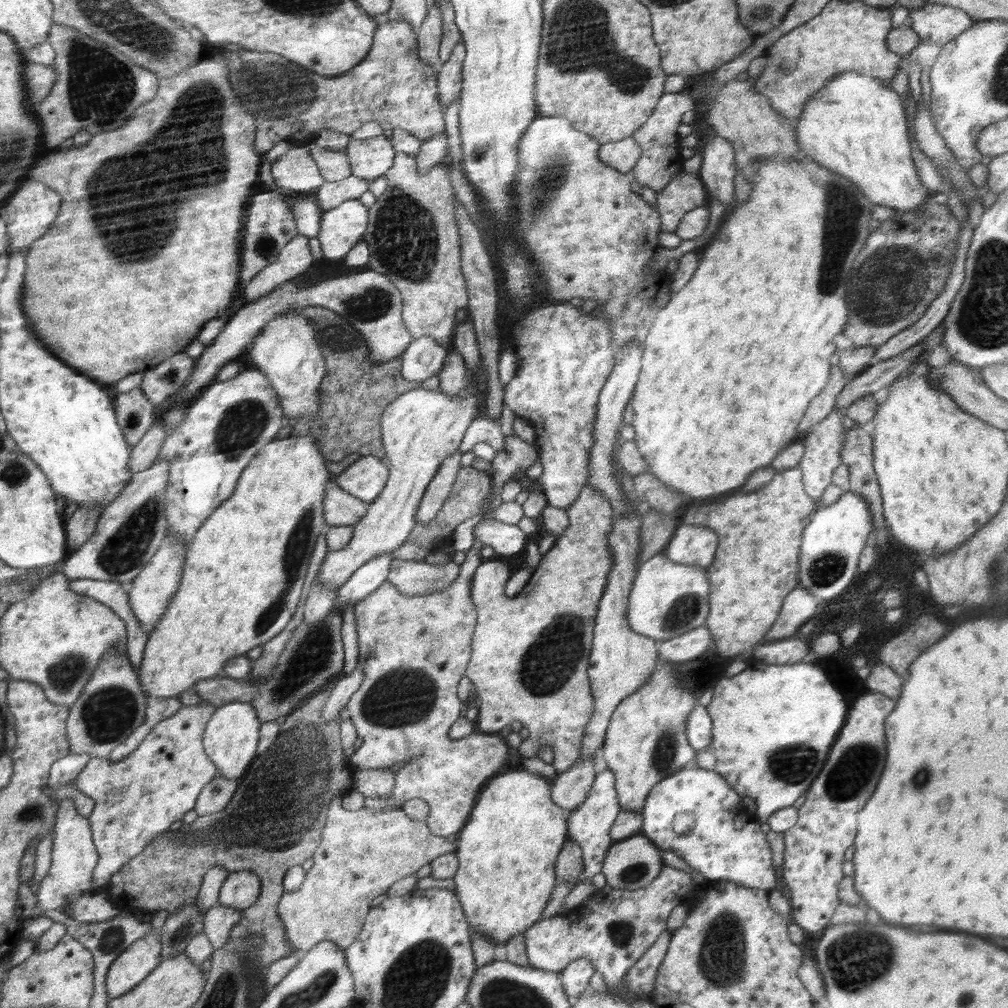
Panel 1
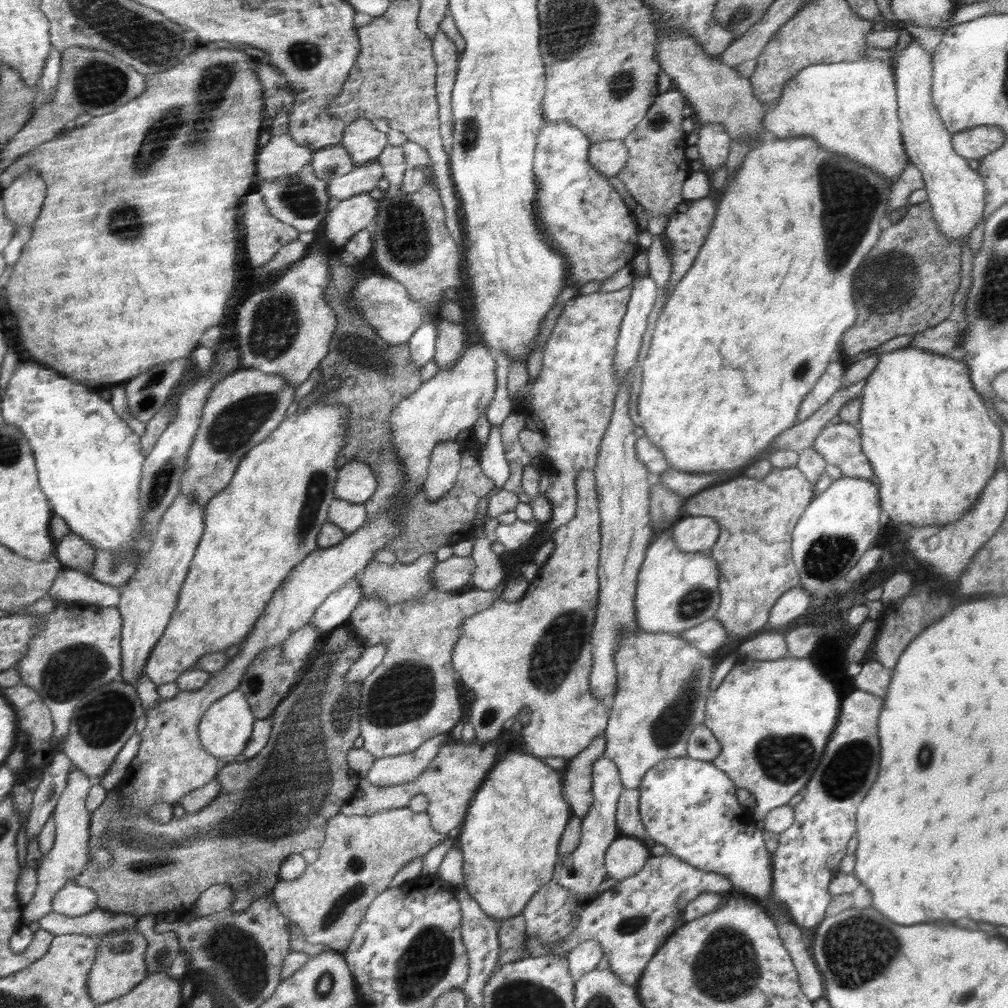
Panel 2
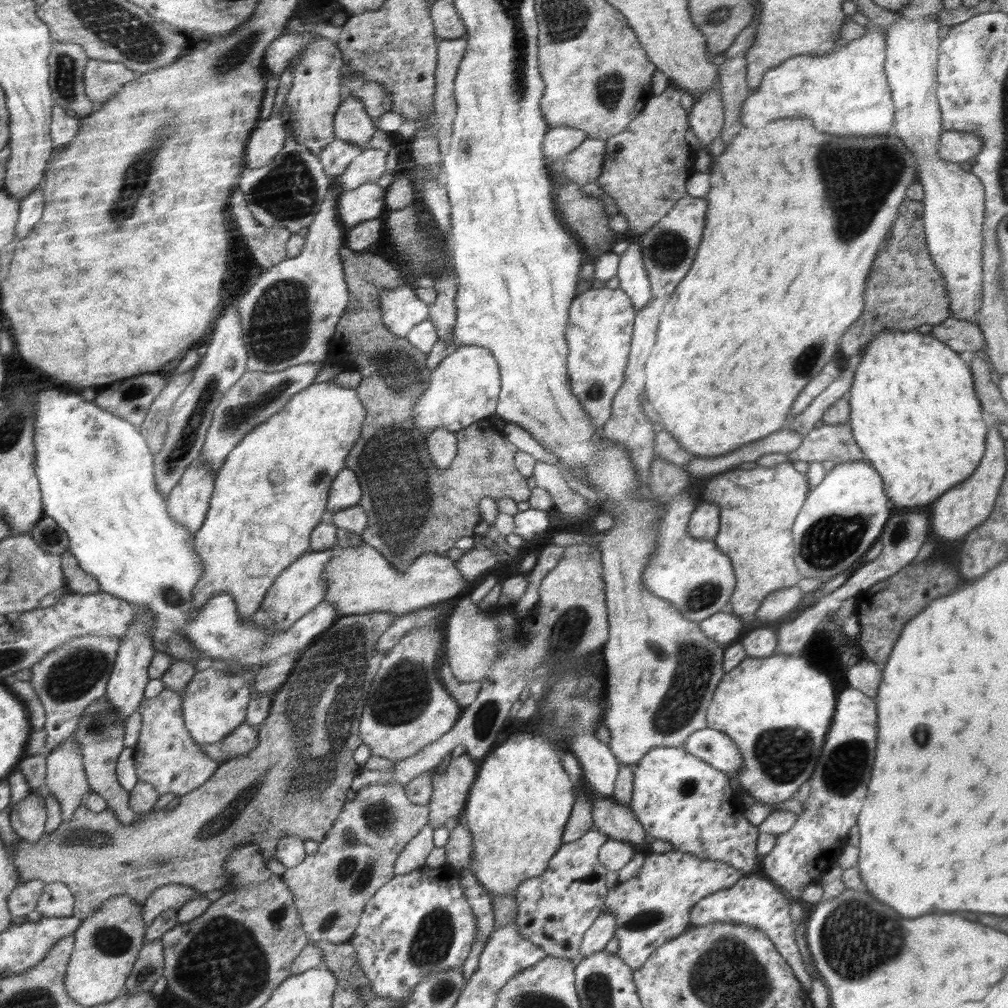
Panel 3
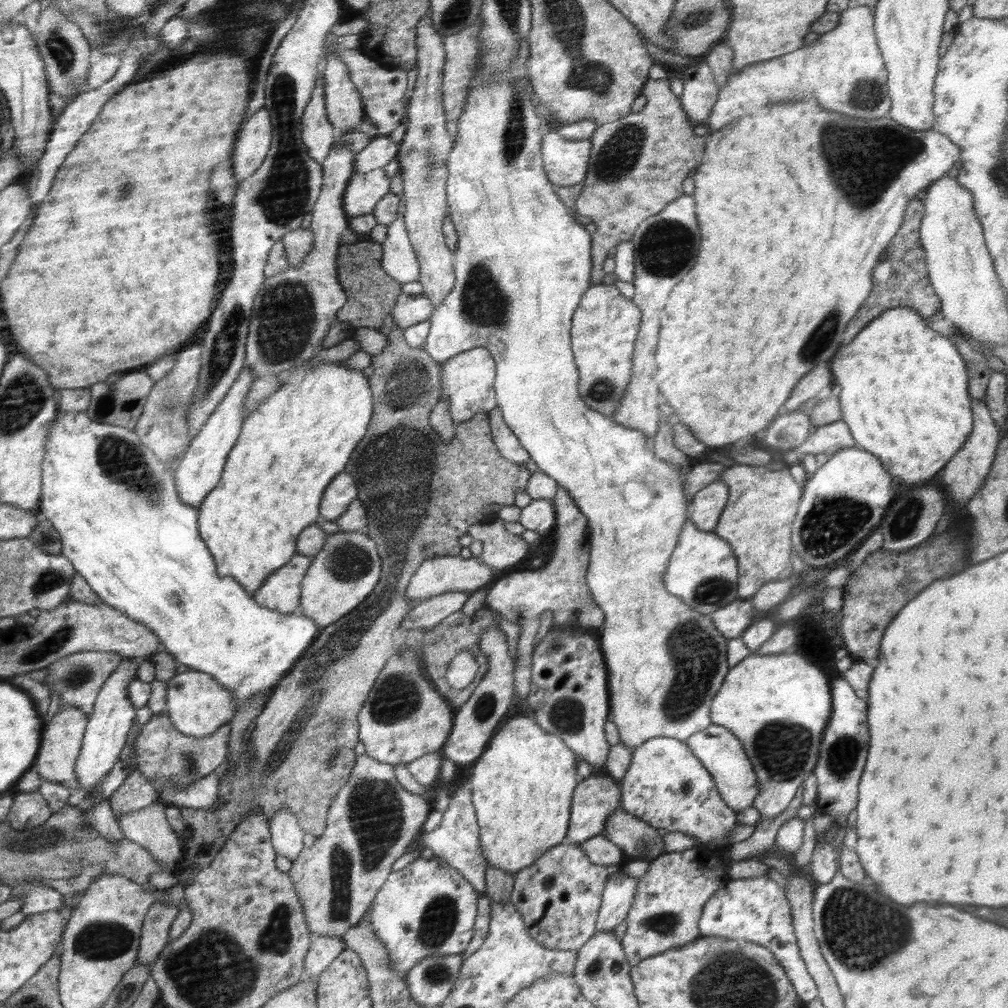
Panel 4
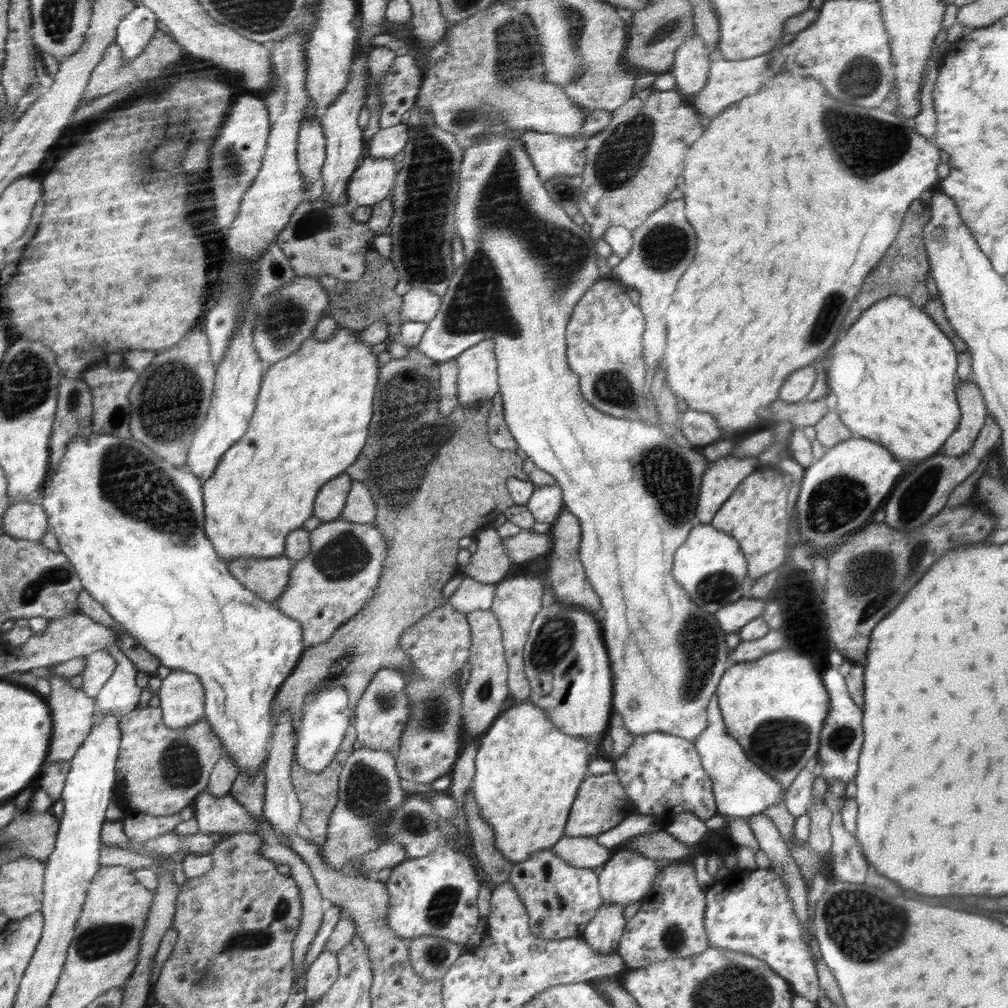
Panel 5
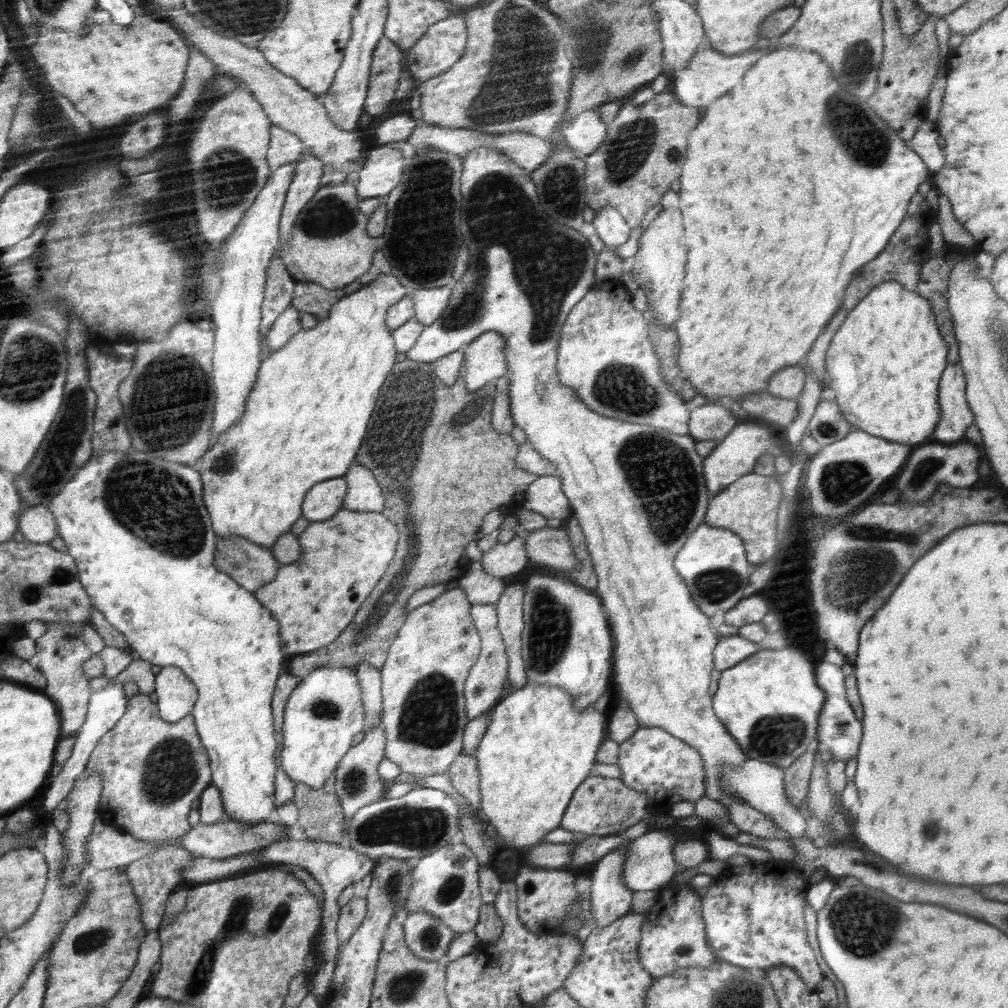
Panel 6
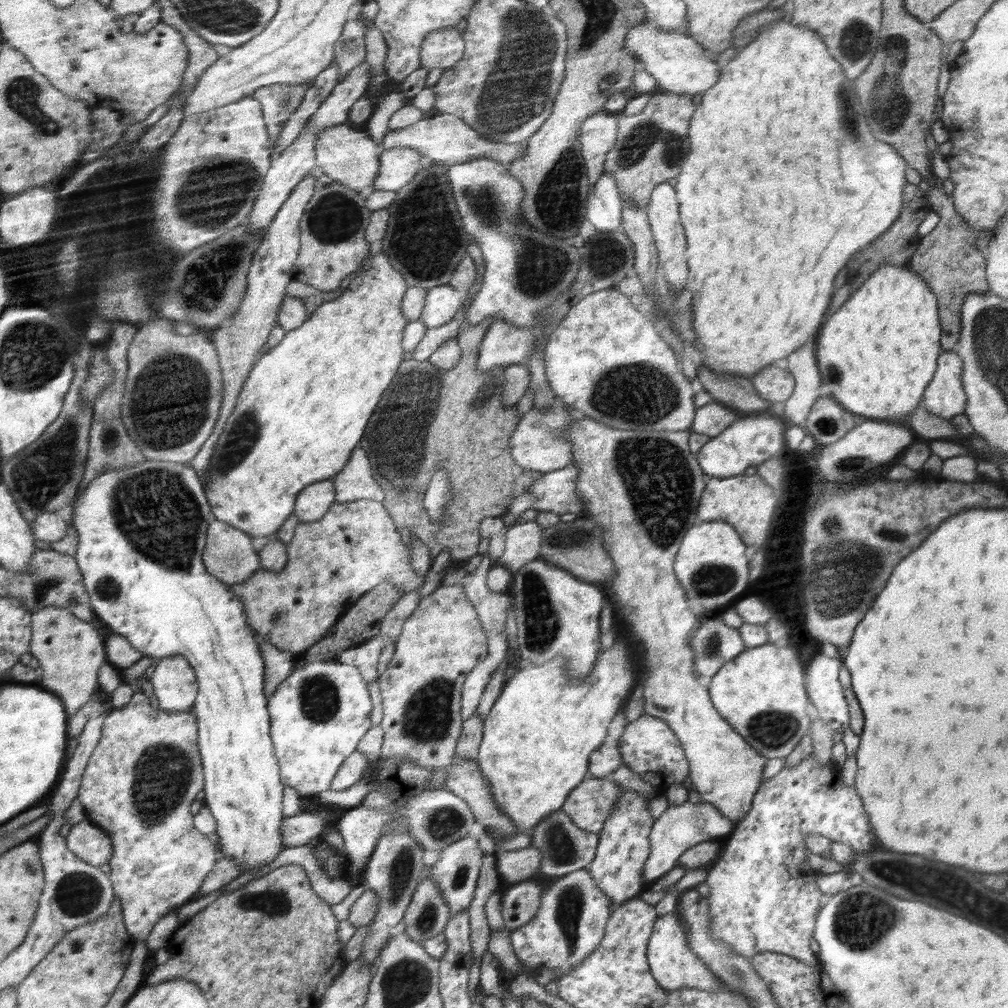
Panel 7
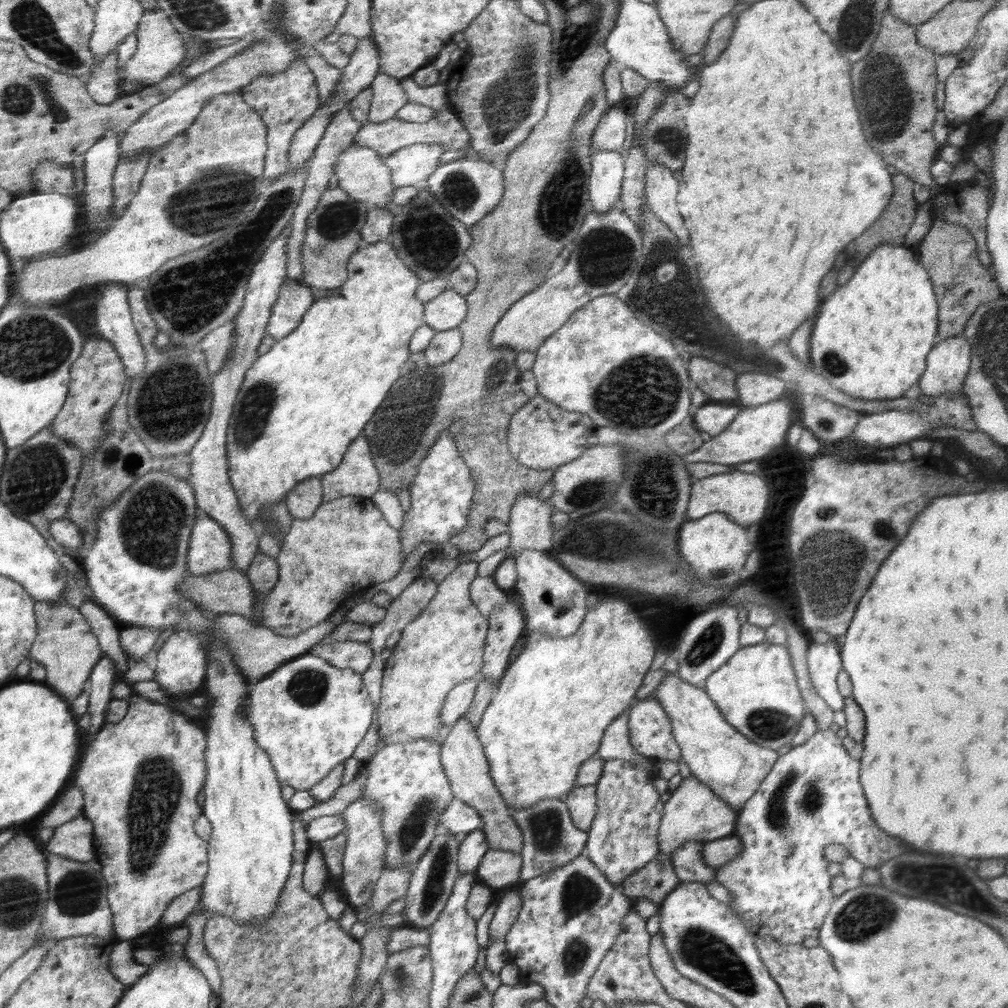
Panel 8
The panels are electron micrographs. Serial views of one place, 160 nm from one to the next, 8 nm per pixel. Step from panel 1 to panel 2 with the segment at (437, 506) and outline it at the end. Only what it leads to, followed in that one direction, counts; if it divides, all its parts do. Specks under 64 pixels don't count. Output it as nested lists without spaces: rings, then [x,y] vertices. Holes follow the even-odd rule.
[[[455,440],[444,441],[432,452],[430,472],[423,488],[428,502],[442,500],[454,488],[461,468],[462,446]]]

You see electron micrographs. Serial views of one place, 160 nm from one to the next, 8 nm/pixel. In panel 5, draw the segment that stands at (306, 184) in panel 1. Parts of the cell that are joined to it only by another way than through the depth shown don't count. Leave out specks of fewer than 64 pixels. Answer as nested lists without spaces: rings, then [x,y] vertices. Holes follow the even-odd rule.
[[[243,92],[231,106],[230,114],[220,134],[216,136],[214,145],[209,149],[212,158],[212,194],[214,194],[214,224],[216,228],[229,228],[239,216],[240,205],[259,170],[263,166],[263,158],[267,152],[268,132],[271,132],[271,122],[268,122],[268,111],[261,96]]]

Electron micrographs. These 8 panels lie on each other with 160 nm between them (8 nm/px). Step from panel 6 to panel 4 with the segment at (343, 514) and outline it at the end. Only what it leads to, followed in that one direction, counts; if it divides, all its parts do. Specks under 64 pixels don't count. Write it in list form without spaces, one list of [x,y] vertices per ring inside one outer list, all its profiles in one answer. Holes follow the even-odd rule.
[[[364,531],[328,535],[324,546],[312,559],[312,566],[302,582],[303,602],[294,614],[314,618],[322,631],[357,609],[374,592],[382,576],[382,560],[376,544]]]

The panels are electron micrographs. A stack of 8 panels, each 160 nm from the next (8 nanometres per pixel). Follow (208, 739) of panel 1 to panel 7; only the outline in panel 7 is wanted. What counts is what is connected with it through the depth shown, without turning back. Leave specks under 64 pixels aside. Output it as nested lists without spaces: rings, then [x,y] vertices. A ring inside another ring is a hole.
[[[186,657],[161,658],[155,665],[155,671],[148,680],[156,694],[160,710],[167,713],[183,713],[195,704],[196,684],[195,669]]]

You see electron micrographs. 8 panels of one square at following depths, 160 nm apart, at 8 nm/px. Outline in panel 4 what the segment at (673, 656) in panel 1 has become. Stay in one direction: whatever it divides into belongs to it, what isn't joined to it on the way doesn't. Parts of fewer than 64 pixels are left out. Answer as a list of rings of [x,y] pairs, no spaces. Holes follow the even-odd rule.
[[[739,598],[710,614],[716,630],[727,639],[740,637],[744,630],[752,624],[755,615],[751,600],[740,600]]]

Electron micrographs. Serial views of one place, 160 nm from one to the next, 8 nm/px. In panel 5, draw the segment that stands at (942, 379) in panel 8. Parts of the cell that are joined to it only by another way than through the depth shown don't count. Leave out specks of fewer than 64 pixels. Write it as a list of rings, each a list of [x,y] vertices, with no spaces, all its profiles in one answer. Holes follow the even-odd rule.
[[[960,381],[955,386],[955,393],[961,417],[957,429],[940,450],[949,457],[959,457],[971,449],[988,417],[982,393],[972,381]]]

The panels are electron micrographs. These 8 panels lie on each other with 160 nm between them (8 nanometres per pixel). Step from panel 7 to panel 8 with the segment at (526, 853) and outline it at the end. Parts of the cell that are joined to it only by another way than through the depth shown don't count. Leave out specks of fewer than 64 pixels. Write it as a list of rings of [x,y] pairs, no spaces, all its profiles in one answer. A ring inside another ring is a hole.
[[[489,848],[474,875],[482,884],[499,891],[517,882],[521,866],[522,857],[520,852]]]

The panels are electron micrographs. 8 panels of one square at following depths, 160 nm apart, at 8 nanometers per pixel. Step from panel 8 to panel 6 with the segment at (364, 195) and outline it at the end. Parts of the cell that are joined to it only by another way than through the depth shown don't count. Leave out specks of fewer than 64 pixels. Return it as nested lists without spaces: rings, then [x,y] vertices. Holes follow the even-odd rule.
[[[184,7],[166,9],[166,20],[184,36],[187,43],[192,43],[198,52],[210,58],[210,61],[218,67],[218,72],[233,76],[242,86],[248,87],[255,98],[259,99],[272,122],[298,137],[303,142],[305,150],[309,149],[309,154],[316,154],[322,159],[327,171],[346,172],[349,179],[353,180],[363,169],[367,151],[364,151],[362,146],[362,134],[358,131],[348,132],[336,126],[327,114],[321,97],[300,86],[291,75],[276,70],[259,48],[250,47],[239,39],[228,38],[227,35],[204,27],[204,24]]]

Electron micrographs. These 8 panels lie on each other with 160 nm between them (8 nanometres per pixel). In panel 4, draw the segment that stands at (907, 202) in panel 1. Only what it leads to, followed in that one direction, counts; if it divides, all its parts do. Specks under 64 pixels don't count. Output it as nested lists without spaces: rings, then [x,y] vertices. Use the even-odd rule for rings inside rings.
[[[849,7],[840,14],[838,26],[819,34],[808,46],[732,73],[719,90],[719,98],[711,108],[706,126],[718,130],[734,118],[752,114],[766,104],[799,101],[810,92],[814,92],[818,104],[832,112],[868,120],[884,118],[890,110],[891,98],[888,96],[887,70],[875,35],[873,8]]]

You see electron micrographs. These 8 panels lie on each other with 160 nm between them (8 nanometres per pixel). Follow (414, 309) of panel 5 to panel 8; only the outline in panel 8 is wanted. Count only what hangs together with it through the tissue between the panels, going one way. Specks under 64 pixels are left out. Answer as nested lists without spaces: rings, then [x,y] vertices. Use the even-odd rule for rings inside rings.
[[[448,288],[425,306],[424,323],[436,332],[456,329],[469,311],[466,296]]]

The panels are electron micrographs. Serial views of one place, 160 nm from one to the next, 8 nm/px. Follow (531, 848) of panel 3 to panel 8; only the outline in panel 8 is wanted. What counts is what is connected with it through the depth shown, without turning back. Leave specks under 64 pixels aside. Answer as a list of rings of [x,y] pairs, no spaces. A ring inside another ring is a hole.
[[[601,590],[596,591],[598,591],[600,597],[598,606],[588,610],[588,614],[584,616],[579,629],[576,629],[575,633],[567,637],[538,635],[537,637],[528,638],[525,647],[516,656],[515,663],[508,665],[504,676],[501,676],[498,681],[497,692],[484,712],[481,724],[475,729],[479,735],[479,742],[483,746],[483,751],[486,752],[486,757],[490,761],[490,775],[505,802],[514,809],[526,809],[542,800],[547,800],[547,798],[560,799],[564,793],[568,793],[574,788],[578,771],[583,762],[586,762],[594,753],[598,752],[604,731],[608,728],[608,725],[630,706],[630,702],[632,702],[632,698],[635,698],[635,694],[643,683],[646,673],[650,671],[652,659],[656,656],[653,631],[650,630],[648,624],[640,620],[640,616],[634,612],[632,606],[628,602],[616,598],[613,594]]]

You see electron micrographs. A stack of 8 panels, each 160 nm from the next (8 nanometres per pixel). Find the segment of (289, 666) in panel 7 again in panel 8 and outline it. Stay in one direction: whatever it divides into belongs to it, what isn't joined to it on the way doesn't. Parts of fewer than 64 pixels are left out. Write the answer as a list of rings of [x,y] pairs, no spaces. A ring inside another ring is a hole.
[[[218,614],[215,616],[215,636],[227,642],[227,650],[236,654],[236,661],[242,673],[251,684],[262,680],[267,674],[276,670],[283,663],[308,652],[315,644],[333,631],[333,624],[329,620],[295,637],[283,637],[274,634],[268,627],[254,626],[250,620],[240,614]]]

